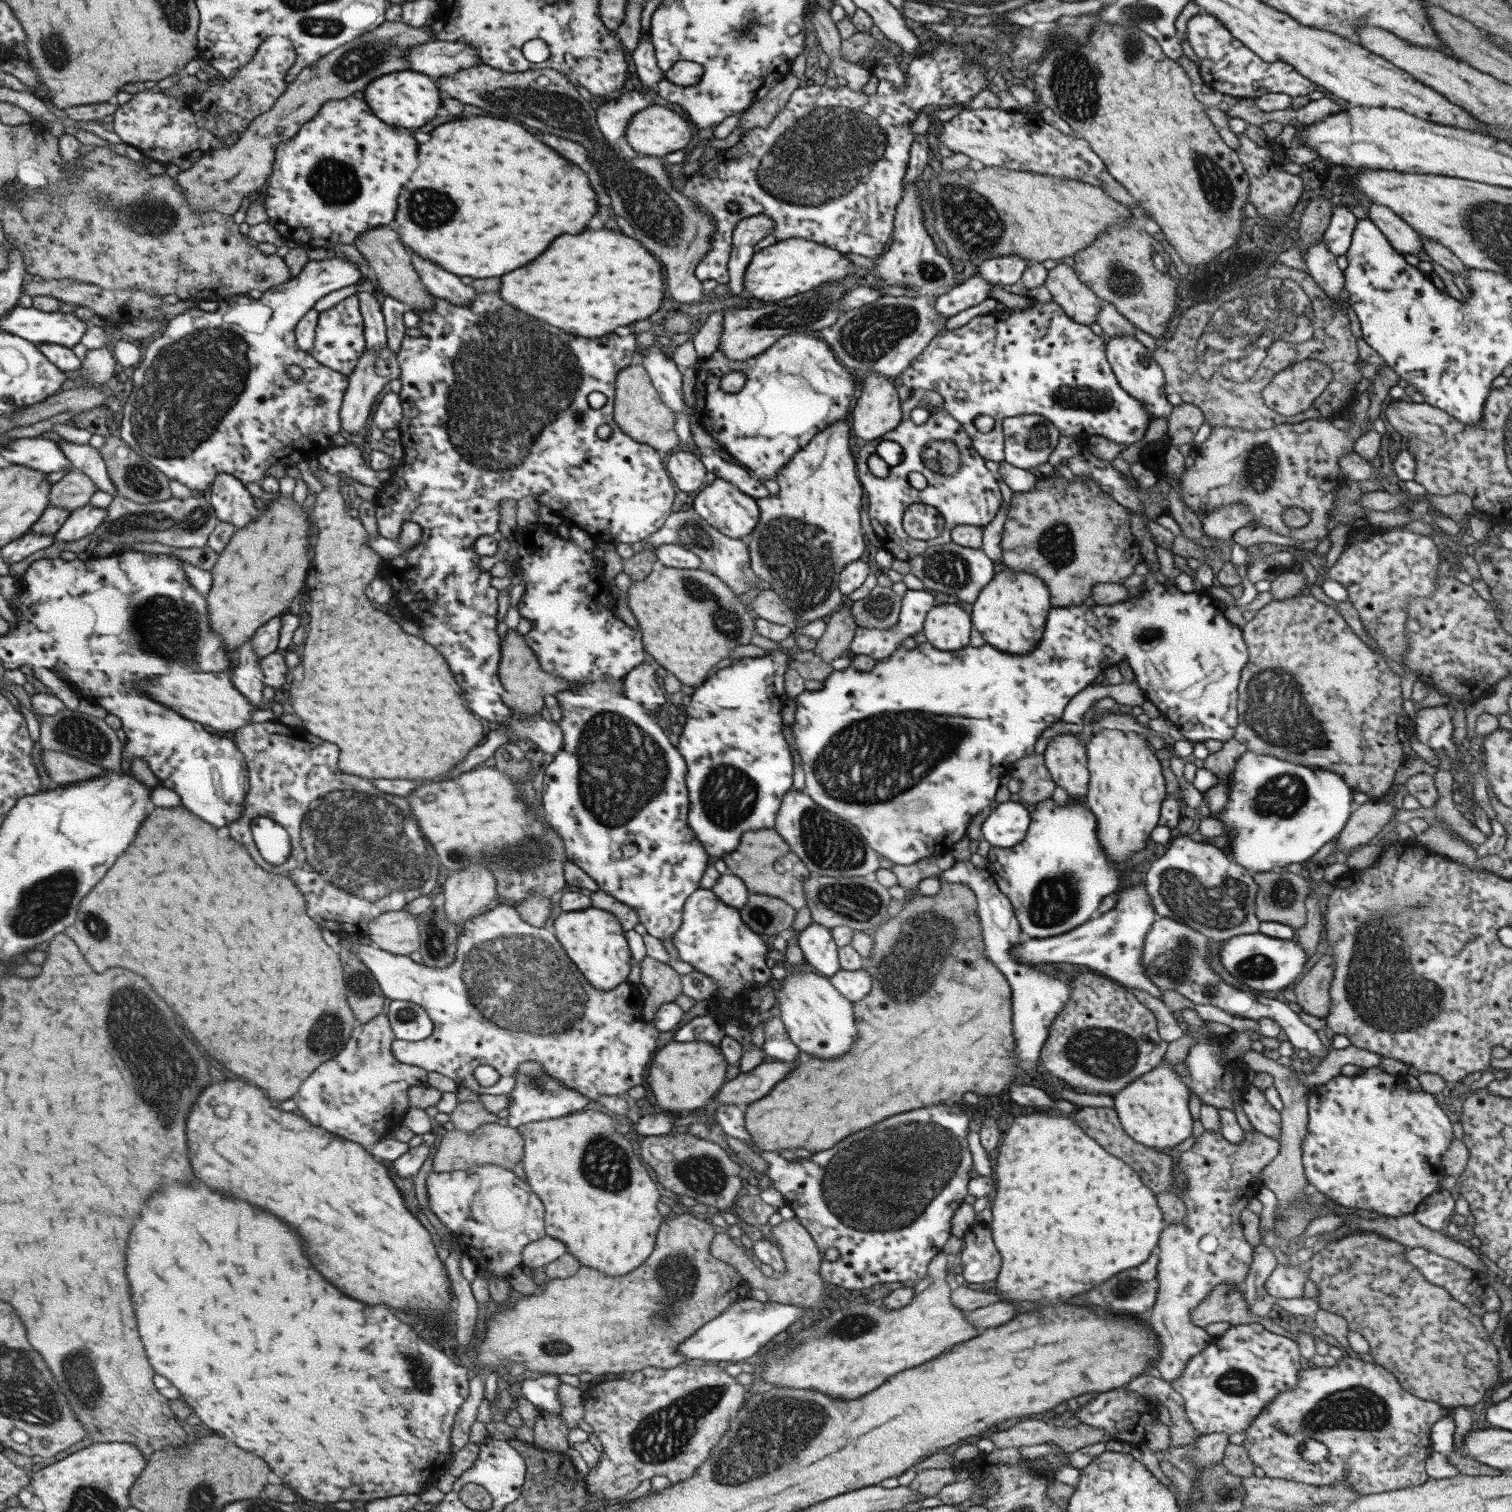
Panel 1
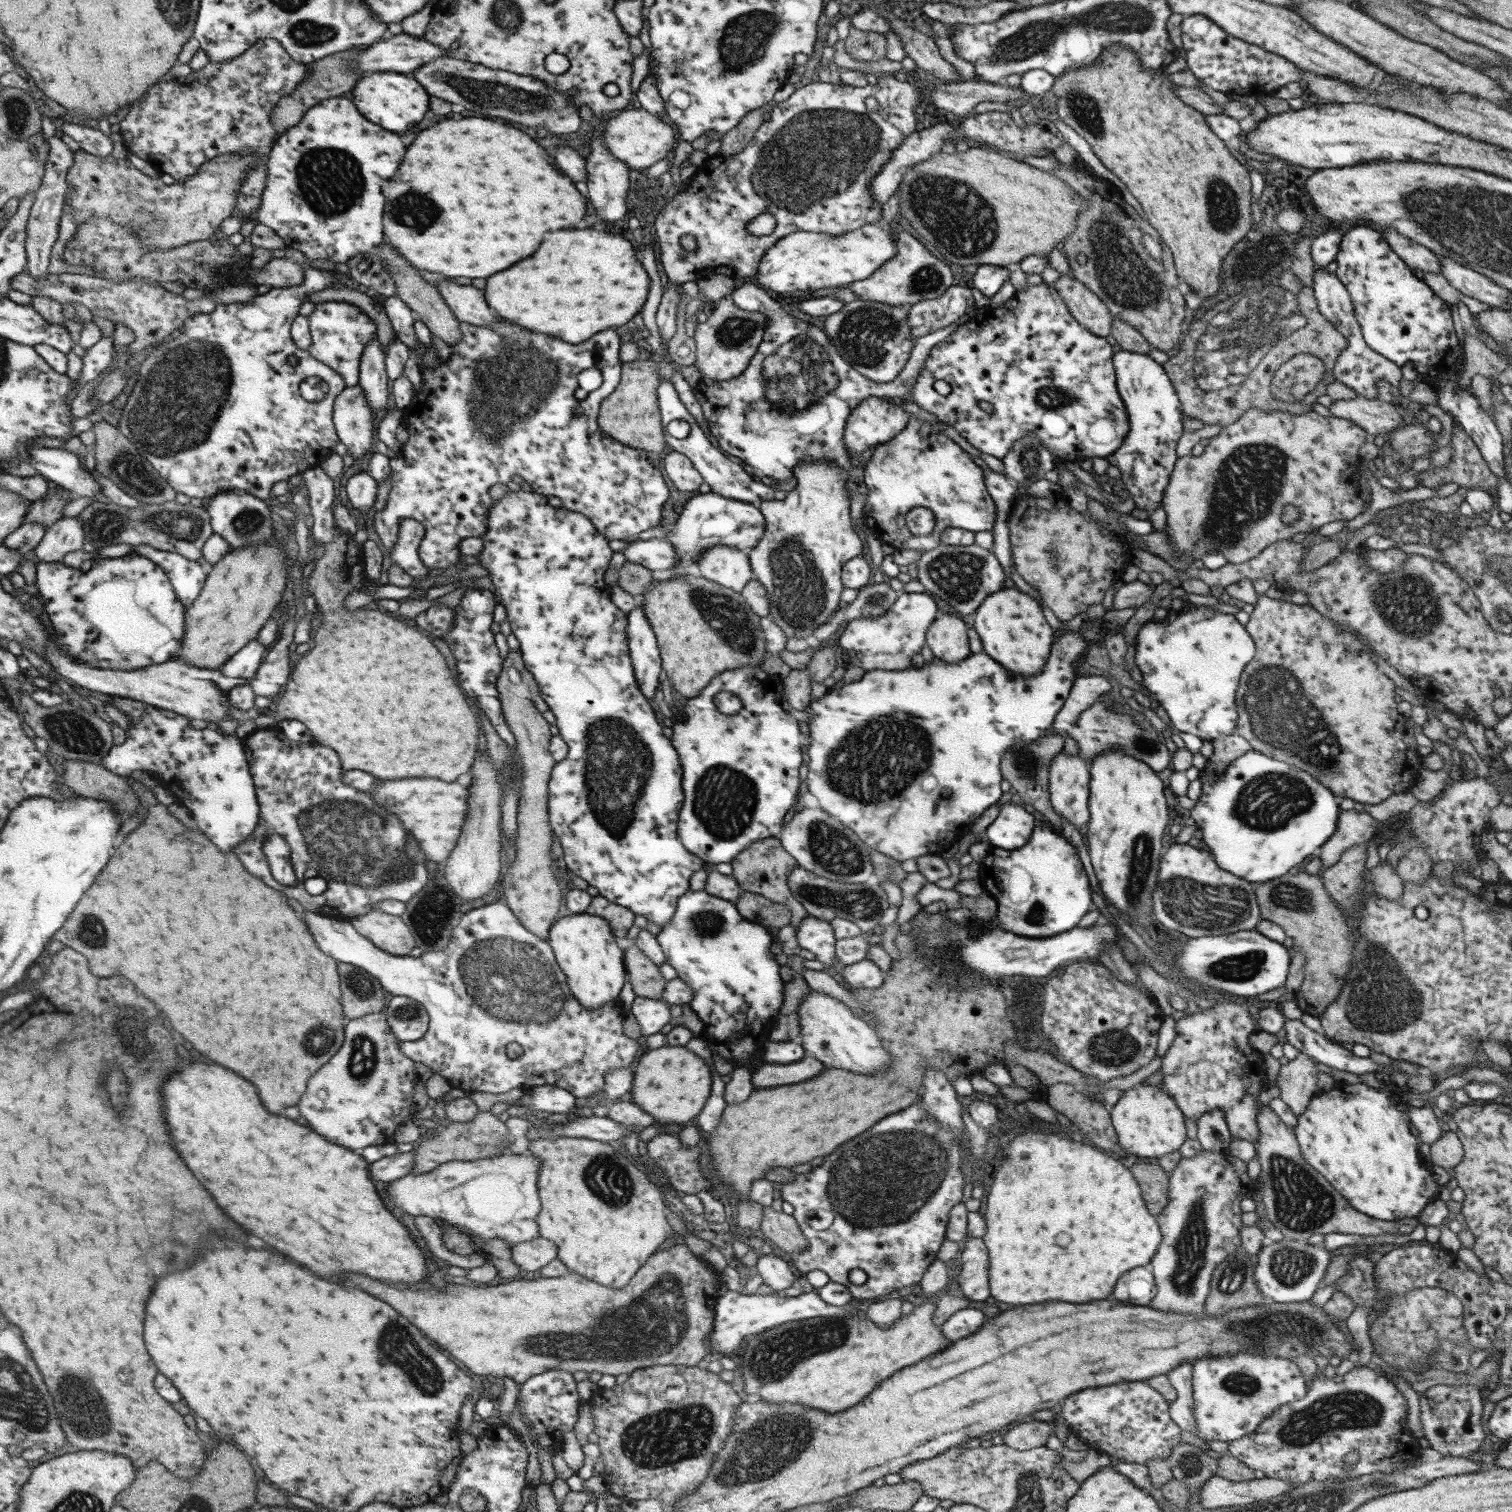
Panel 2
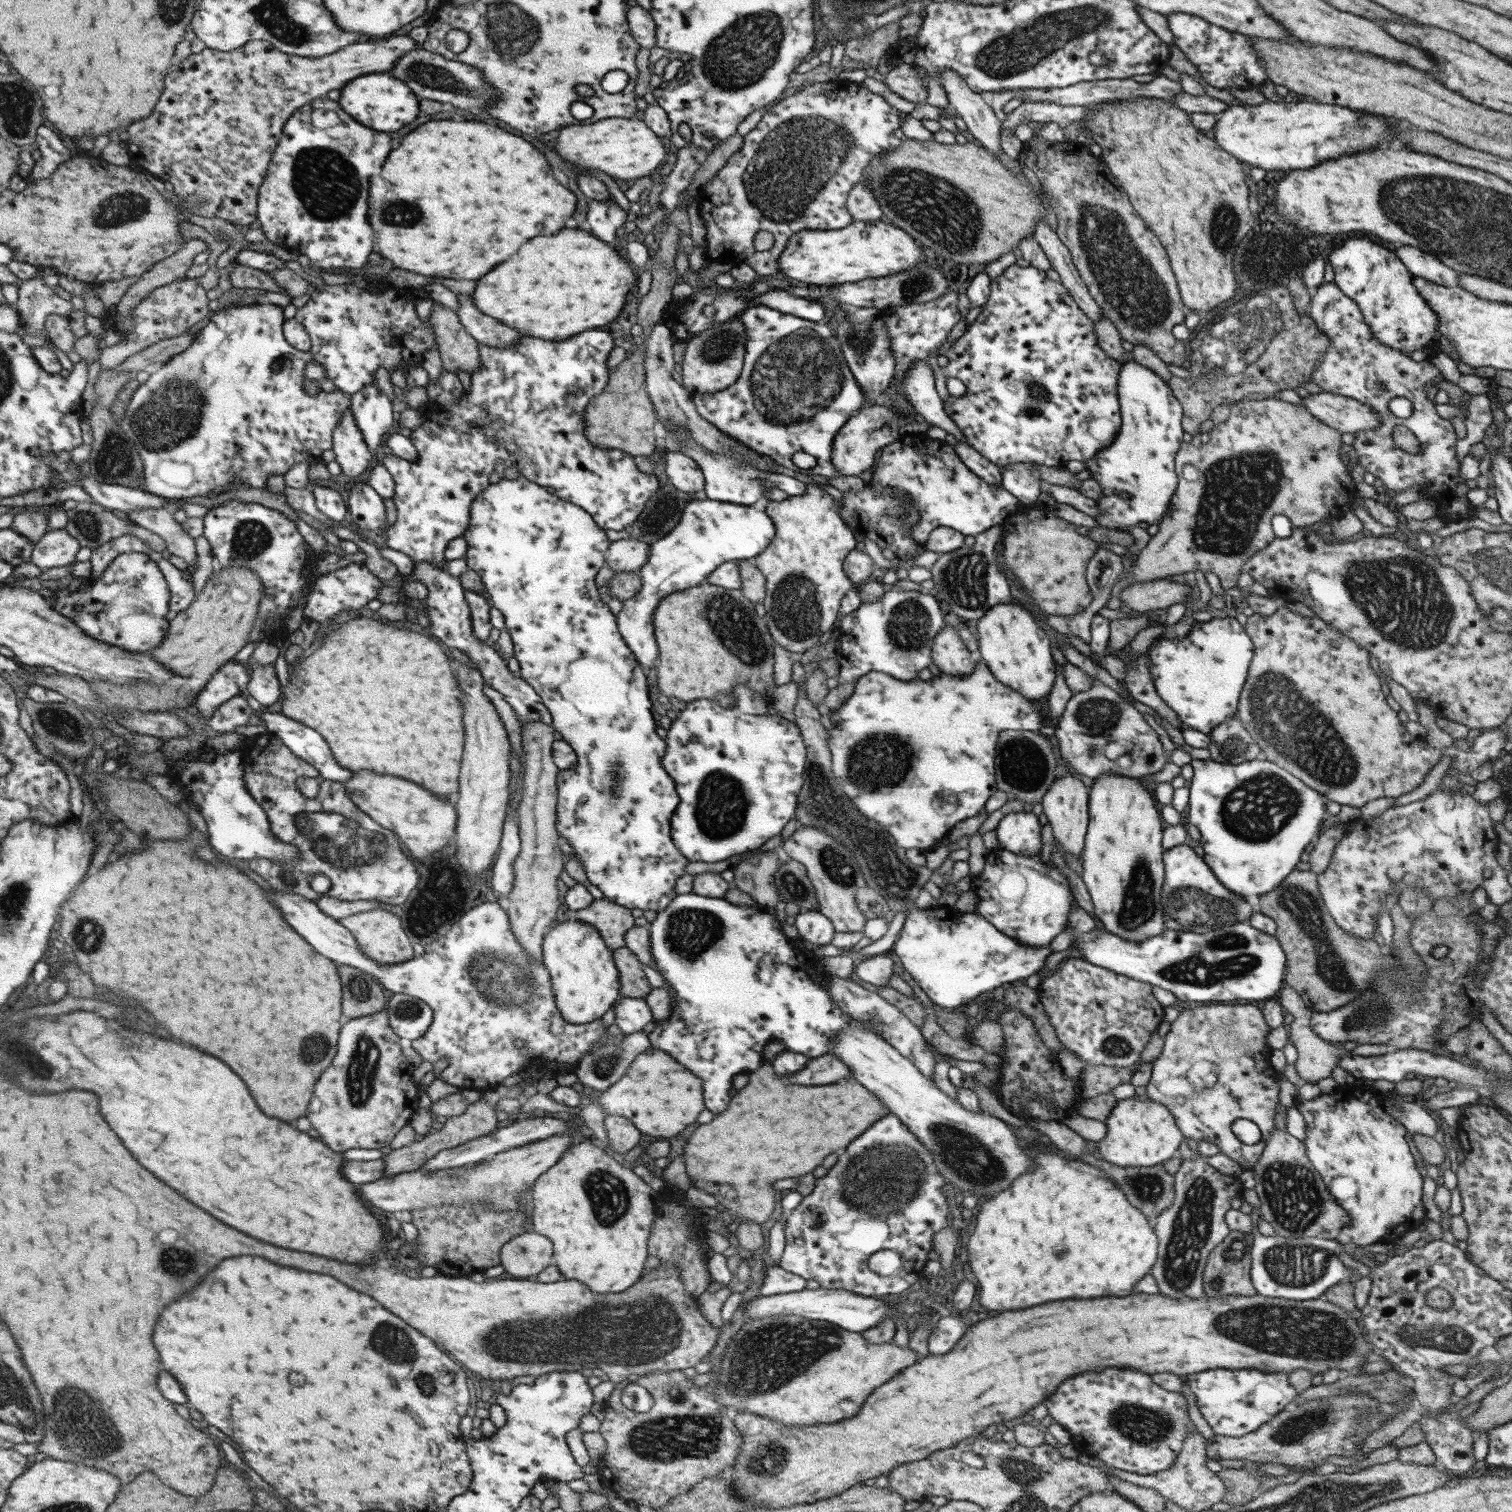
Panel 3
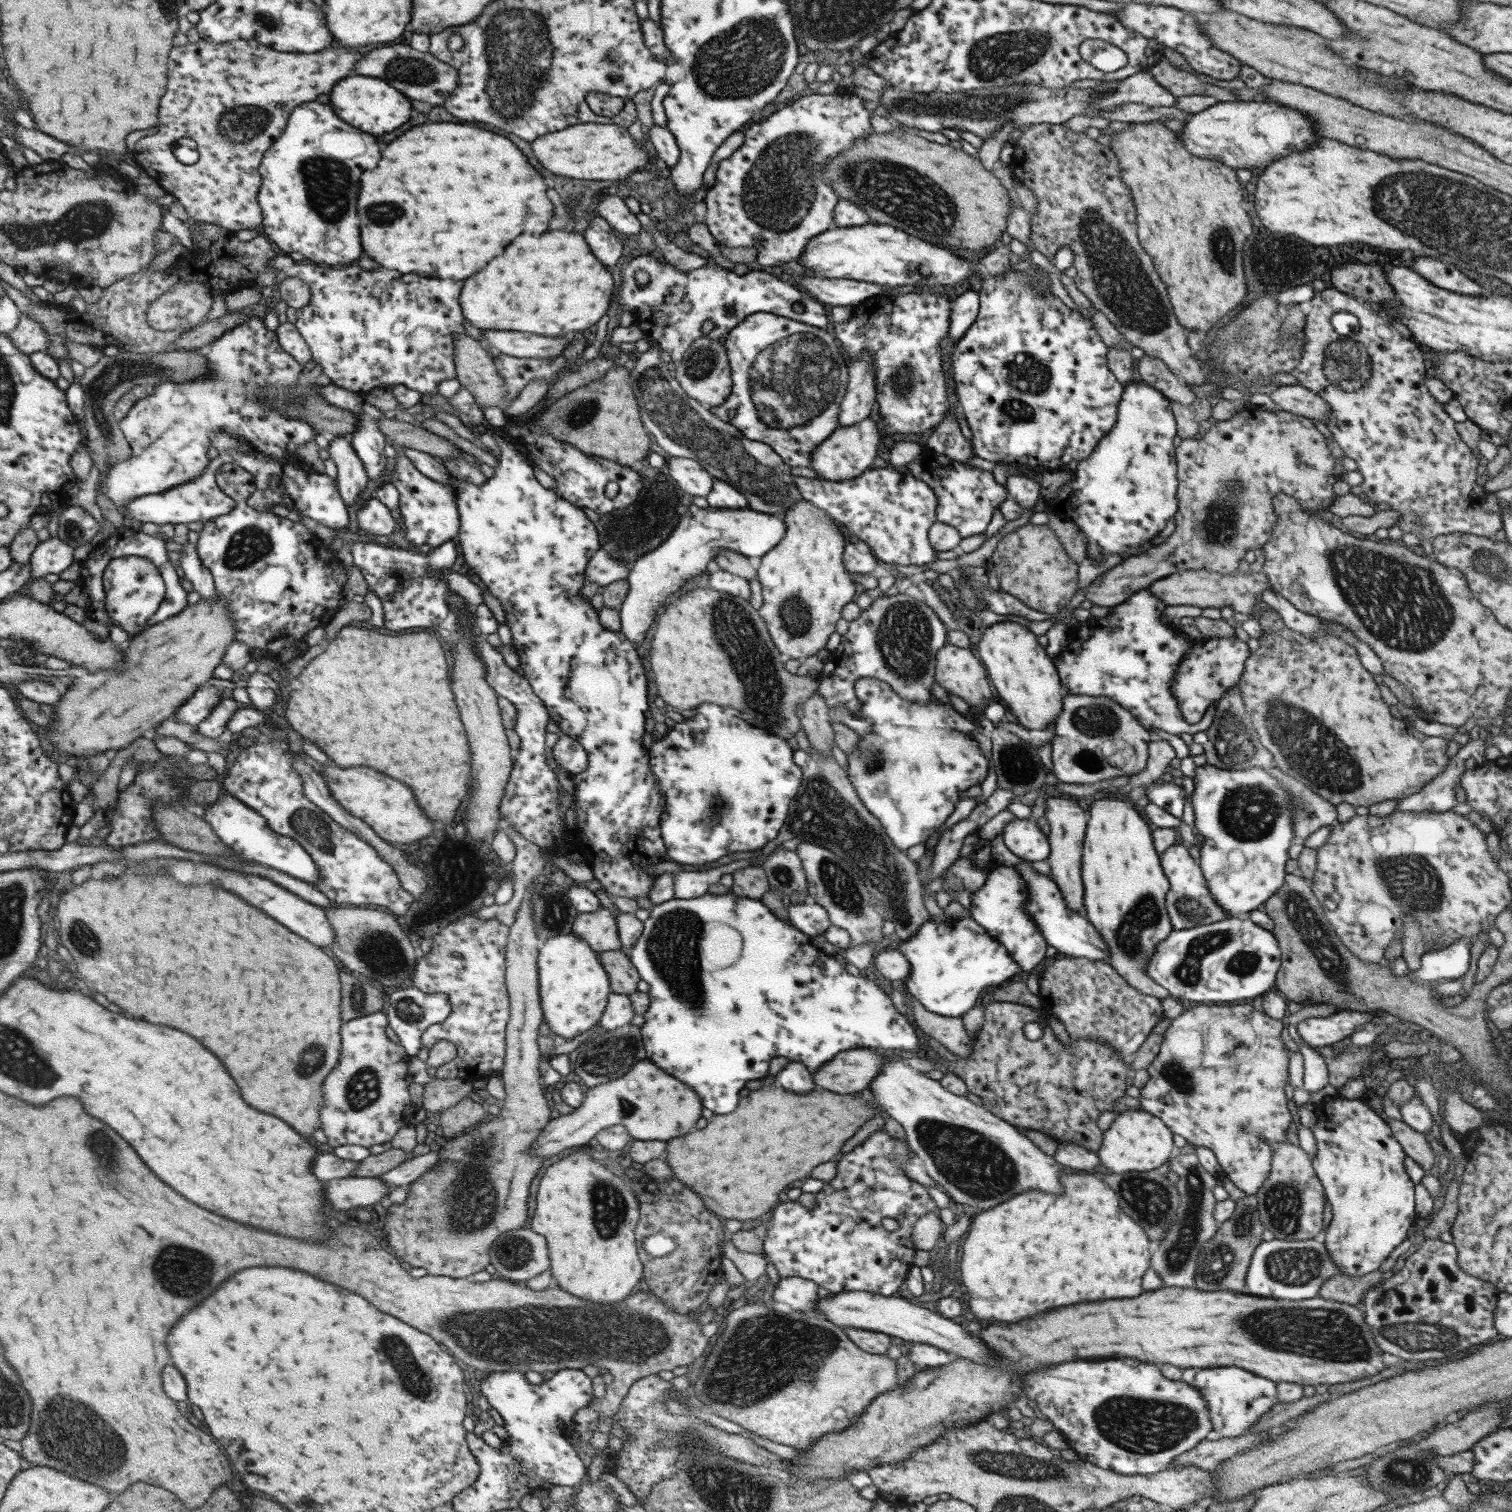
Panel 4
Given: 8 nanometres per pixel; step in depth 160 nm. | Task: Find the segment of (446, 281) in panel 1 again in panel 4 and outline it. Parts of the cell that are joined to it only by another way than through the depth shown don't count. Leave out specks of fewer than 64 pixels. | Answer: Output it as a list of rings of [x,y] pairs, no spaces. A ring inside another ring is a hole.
[[[481,330],[481,336],[494,352],[515,358],[552,359],[567,344],[565,338],[531,336],[529,332],[511,332],[511,330]]]

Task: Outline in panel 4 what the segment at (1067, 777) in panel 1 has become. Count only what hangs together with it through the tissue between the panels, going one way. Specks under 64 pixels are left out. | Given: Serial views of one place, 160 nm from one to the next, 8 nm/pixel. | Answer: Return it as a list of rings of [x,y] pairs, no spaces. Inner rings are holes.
[[[1059,795],[1047,796],[1044,802],[1044,816],[1049,824],[1048,845],[1050,852],[1048,857],[1050,866],[1050,878],[1057,885],[1062,894],[1066,908],[1076,913],[1082,913],[1083,885],[1080,877],[1080,864],[1082,854],[1082,842],[1085,834],[1086,814],[1079,807],[1077,798]]]

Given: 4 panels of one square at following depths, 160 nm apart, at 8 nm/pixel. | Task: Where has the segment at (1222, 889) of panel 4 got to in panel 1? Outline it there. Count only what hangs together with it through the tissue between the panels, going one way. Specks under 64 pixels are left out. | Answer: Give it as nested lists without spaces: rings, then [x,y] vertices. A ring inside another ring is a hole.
[[[1247,750],[1243,752],[1243,754],[1240,754],[1239,758],[1236,760],[1234,769],[1232,770],[1232,776],[1227,782],[1227,787],[1228,795],[1225,808],[1222,810],[1222,812],[1220,812],[1220,814],[1218,814],[1218,816],[1211,817],[1224,822],[1224,825],[1226,826],[1226,832],[1224,832],[1225,836],[1227,835],[1228,830],[1231,830],[1232,828],[1235,829],[1235,835],[1233,835],[1233,839],[1230,839],[1231,858],[1234,861],[1237,861],[1249,872],[1267,872],[1271,871],[1271,868],[1284,868],[1288,864],[1293,864],[1293,862],[1295,862],[1295,864],[1297,864],[1297,862],[1304,864],[1308,859],[1313,857],[1325,844],[1327,844],[1326,842],[1336,838],[1353,809],[1353,790],[1348,787],[1348,784],[1343,780],[1342,776],[1339,776],[1334,772],[1321,770],[1321,768],[1305,768],[1305,766],[1299,766],[1299,764],[1289,764],[1289,761],[1277,760],[1277,758],[1273,758],[1273,756],[1259,755]]]

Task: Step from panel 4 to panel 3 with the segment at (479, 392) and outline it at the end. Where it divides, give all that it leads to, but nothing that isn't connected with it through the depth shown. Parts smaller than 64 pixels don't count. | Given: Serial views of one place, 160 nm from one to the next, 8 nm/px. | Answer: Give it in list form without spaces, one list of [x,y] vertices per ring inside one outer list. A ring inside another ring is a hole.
[[[433,302],[429,317],[442,369],[454,375],[457,371],[463,371],[469,375],[475,372],[481,366],[477,350],[478,343],[465,332],[457,315],[441,303]]]

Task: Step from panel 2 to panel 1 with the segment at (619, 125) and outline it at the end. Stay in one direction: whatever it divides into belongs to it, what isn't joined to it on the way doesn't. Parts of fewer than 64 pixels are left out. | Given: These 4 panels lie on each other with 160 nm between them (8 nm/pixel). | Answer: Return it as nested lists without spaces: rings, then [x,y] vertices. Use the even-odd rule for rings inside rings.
[[[658,103],[635,112],[623,134],[637,156],[665,157],[666,154],[681,151],[690,141],[694,141],[696,131],[683,116],[665,108],[664,103]]]

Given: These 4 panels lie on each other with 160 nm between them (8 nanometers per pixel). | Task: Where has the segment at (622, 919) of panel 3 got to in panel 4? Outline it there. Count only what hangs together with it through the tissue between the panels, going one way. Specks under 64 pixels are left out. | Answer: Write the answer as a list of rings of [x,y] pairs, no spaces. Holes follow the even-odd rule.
[[[602,906],[593,912],[577,913],[572,922],[571,933],[587,941],[598,954],[621,948],[616,914]]]

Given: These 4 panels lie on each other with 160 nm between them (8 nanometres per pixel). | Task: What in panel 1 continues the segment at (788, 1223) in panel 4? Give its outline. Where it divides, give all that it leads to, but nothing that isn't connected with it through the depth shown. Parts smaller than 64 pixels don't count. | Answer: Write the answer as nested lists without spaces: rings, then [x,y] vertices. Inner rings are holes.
[[[927,1106],[927,1108],[911,1110],[909,1114],[903,1112],[899,1116],[891,1116],[887,1120],[881,1120],[879,1124],[873,1124],[869,1128],[863,1128],[861,1132],[855,1132],[855,1134],[839,1140],[829,1150],[813,1152],[813,1156],[807,1158],[807,1160],[797,1158],[797,1160],[787,1162],[773,1152],[761,1152],[761,1150],[755,1150],[755,1152],[766,1162],[765,1179],[773,1181],[772,1187],[783,1197],[785,1204],[793,1210],[795,1220],[810,1234],[813,1242],[817,1245],[822,1255],[818,1271],[824,1282],[830,1286],[839,1287],[847,1291],[848,1294],[852,1290],[861,1290],[861,1288],[867,1288],[867,1286],[873,1286],[873,1284],[895,1286],[904,1280],[919,1281],[923,1278],[929,1260],[942,1250],[943,1245],[951,1235],[951,1216],[967,1196],[967,1184],[970,1179],[968,1174],[969,1170],[972,1169],[971,1157],[967,1152],[967,1146],[965,1146],[965,1128],[961,1128],[961,1124],[957,1124],[955,1110],[943,1108],[943,1106]],[[827,1248],[838,1250],[839,1258],[835,1261],[827,1261],[823,1255]]]

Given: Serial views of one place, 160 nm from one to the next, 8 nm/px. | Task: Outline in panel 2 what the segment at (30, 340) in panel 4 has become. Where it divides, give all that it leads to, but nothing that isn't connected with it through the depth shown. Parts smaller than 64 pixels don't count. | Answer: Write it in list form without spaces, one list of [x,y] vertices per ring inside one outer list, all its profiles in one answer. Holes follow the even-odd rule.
[[[53,136],[49,138],[49,143],[50,152],[46,166],[46,176],[44,176],[42,186],[36,192],[36,199],[28,223],[28,239],[26,242],[28,271],[35,280],[48,275],[49,264],[51,264],[51,250],[53,250],[55,242],[59,240],[59,224],[61,224],[61,216],[63,216],[63,210],[65,210],[63,206],[65,206],[67,189],[69,188],[68,174],[75,165],[75,153],[61,138]]]

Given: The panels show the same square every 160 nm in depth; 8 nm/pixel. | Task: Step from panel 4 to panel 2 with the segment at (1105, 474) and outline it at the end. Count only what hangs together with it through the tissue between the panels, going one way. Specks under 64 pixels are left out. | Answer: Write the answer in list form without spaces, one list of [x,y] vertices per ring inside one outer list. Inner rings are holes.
[[[1115,349],[1111,362],[1116,389],[1130,425],[1121,446],[1107,456],[1108,464],[1119,469],[1119,484],[1127,489],[1135,508],[1151,512],[1162,499],[1163,489],[1177,459],[1175,444],[1182,434],[1182,408],[1163,368],[1148,354]]]

